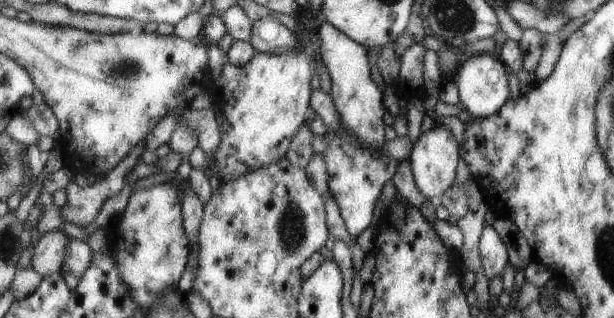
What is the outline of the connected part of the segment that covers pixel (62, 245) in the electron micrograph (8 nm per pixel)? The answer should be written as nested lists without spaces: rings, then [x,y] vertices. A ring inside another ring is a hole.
[[[52,230],[44,235],[36,236],[31,268],[39,272],[42,278],[61,272],[70,239],[63,230]]]

